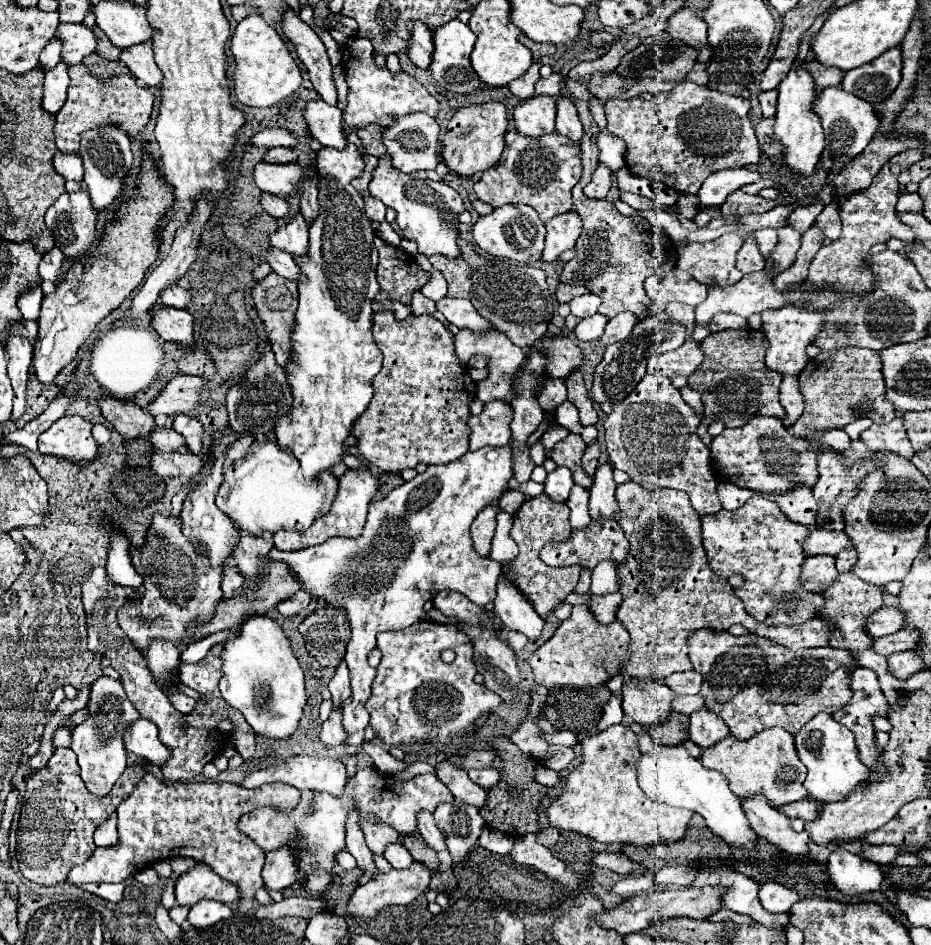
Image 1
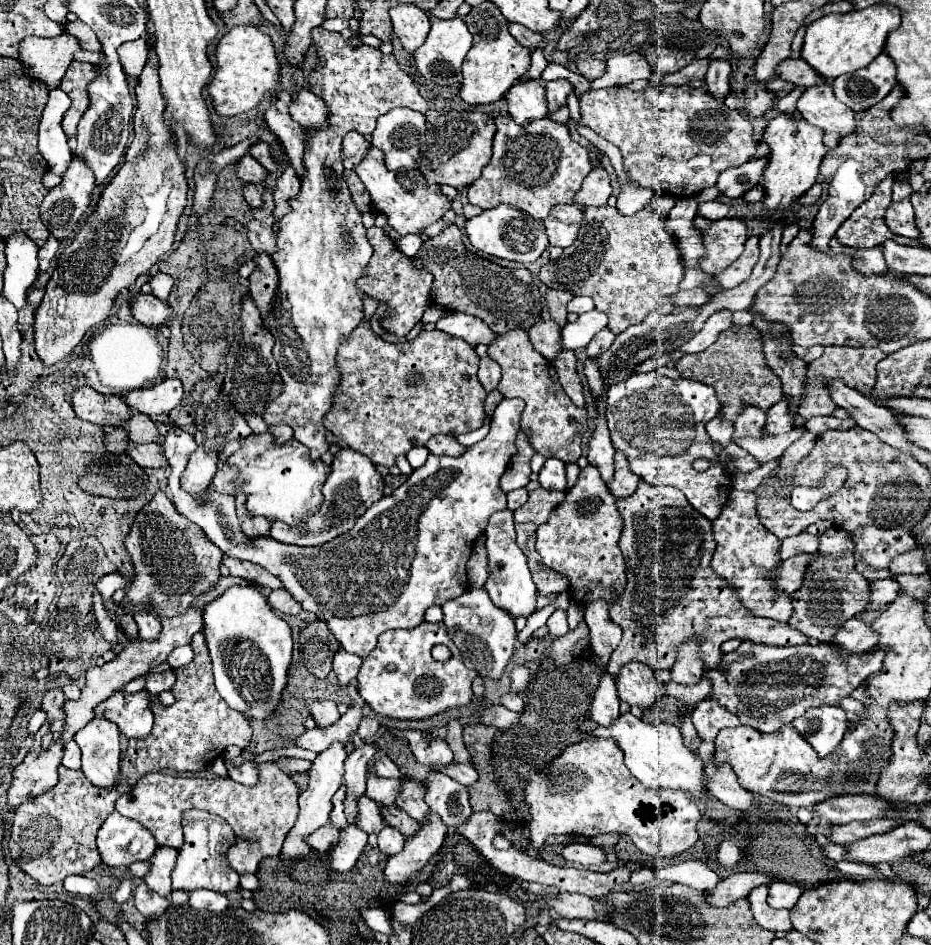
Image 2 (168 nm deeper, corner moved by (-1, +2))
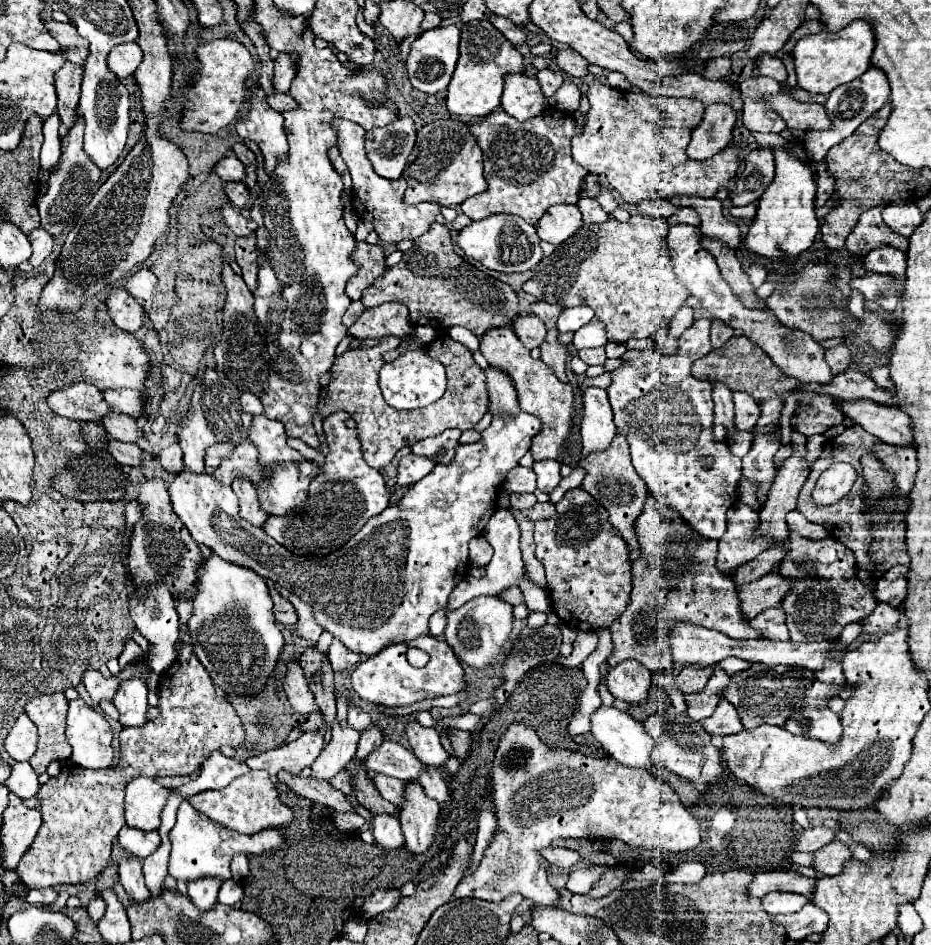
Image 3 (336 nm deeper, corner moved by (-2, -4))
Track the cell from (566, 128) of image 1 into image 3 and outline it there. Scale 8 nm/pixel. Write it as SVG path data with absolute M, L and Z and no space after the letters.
M540 70L536 74L536 78L538 78L538 82L542 86L542 92L544 92L546 98L550 98L560 88L560 84L564 80L562 72L558 72L558 70Z

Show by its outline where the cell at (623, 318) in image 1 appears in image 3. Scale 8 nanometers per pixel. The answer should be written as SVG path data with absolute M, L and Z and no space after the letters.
M582 348L576 352L578 358L582 362L586 362L588 366L594 366L594 364L604 364L606 362L606 354L604 354L604 348Z

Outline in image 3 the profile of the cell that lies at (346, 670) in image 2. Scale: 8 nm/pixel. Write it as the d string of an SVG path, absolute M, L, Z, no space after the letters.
M332 640L330 650L328 650L328 660L330 660L330 664L332 664L334 670L352 668L354 664L358 664L360 658L362 658L360 654L348 652L348 648L344 648L344 644L340 644L340 640Z

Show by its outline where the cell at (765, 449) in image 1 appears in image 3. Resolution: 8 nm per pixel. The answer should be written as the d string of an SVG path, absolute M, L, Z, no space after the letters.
M732 392L734 400L734 424L736 428L752 430L760 418L758 402L746 392Z

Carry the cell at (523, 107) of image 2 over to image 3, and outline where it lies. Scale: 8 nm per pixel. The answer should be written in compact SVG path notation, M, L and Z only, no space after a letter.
M508 74L504 78L504 112L514 116L516 120L528 120L548 108L548 100L540 92L540 84L536 78L530 78L526 74Z

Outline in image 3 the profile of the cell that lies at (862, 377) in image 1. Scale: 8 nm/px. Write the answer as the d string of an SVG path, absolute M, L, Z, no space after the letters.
M840 344L840 346L828 348L828 350L826 350L826 362L828 362L832 374L838 374L838 372L848 370L848 364L850 364L848 346L846 346L846 344Z

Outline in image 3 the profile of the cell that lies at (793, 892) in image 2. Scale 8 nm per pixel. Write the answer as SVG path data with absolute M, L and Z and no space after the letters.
M770 892L762 898L762 906L770 914L792 914L798 912L808 902L806 896L792 892Z

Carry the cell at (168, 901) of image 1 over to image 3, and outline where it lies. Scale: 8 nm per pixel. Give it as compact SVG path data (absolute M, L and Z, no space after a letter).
M164 834L160 848L144 860L144 878L152 896L158 896L162 892L164 878L168 874L168 856L170 856L170 842L168 836Z

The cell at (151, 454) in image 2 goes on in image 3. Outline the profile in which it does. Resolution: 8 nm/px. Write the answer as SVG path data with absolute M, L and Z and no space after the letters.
M108 440L108 452L120 464L126 464L126 466L140 466L142 464L142 450L138 448L138 444Z

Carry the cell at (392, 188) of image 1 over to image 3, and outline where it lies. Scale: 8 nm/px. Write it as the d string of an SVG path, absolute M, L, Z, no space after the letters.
M344 118L332 120L332 126L336 128L336 136L338 136L336 148L338 148L340 156L344 158L344 162L348 166L348 172L354 180L352 206L354 206L358 218L360 220L370 220L374 224L374 232L380 236L380 240L392 242L392 244L396 244L404 238L412 240L412 238L418 238L420 234L424 234L430 228L430 224L434 222L434 218L440 214L440 206L430 204L430 202L416 204L416 206L404 204L402 202L402 196L404 196L404 190L406 190L404 178L386 180L382 176L376 176L376 172L372 170L372 164L366 158L366 150L364 150L364 128L350 122L350 120L344 120Z

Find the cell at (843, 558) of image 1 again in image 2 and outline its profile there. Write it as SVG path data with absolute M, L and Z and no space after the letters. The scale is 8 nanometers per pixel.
M835 526L821 536L821 544L819 544L821 554L853 554L855 552L853 548L855 548L855 542L851 534Z

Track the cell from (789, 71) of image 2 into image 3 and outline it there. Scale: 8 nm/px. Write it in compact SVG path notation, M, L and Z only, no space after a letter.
M762 54L758 60L756 60L756 70L760 76L768 76L768 78L774 78L778 80L780 84L786 82L786 68L782 64L782 60L778 56L770 56L770 54Z

